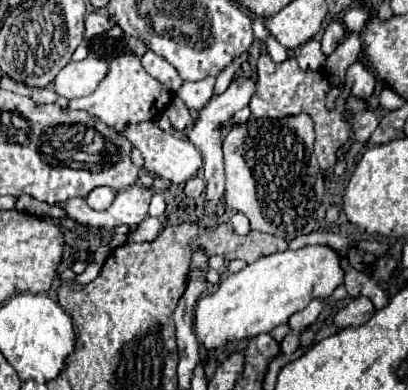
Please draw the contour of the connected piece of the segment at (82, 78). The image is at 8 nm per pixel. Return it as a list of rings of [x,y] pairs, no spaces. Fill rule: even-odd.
[[[87,56],[81,62],[69,62],[53,80],[57,96],[67,100],[89,96],[107,74],[107,62],[101,58]]]

